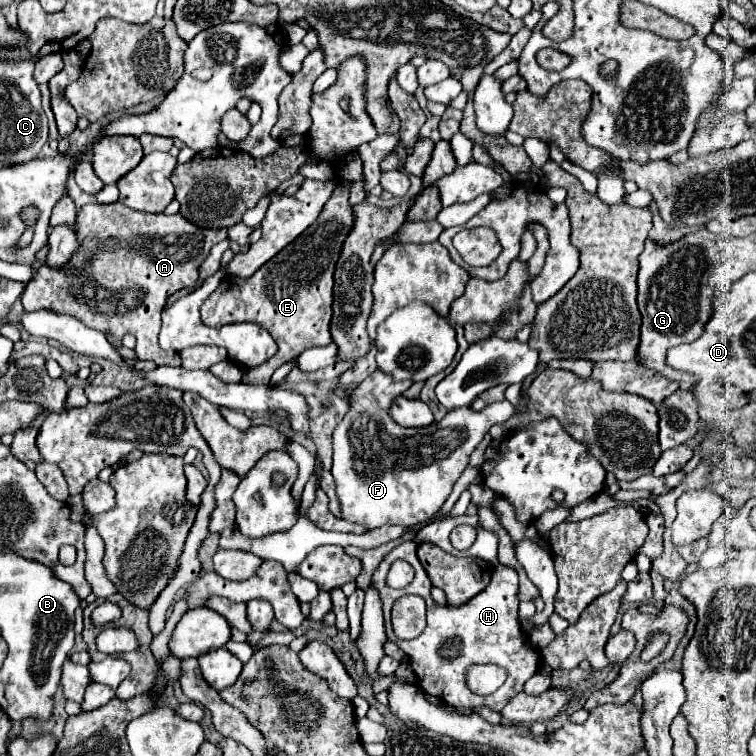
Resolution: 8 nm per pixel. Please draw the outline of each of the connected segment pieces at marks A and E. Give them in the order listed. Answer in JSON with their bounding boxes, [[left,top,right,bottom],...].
[[22,202,228,364],[202,180,352,384]]

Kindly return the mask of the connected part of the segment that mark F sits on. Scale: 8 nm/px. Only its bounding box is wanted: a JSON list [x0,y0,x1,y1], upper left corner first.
[332,370,516,530]

